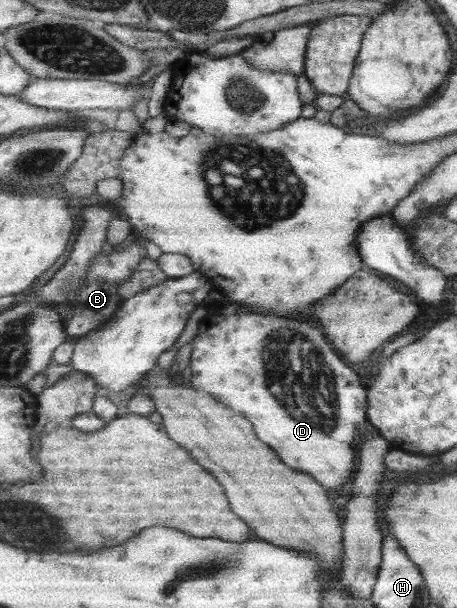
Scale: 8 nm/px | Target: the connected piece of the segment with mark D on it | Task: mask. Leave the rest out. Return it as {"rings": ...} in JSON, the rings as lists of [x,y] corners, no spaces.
{"rings":[[[217,312],[210,313],[199,322],[197,334],[191,342],[195,342],[191,382],[196,389],[215,394],[225,404],[229,404],[232,411],[245,414],[255,424],[258,437],[271,445],[291,468],[314,476],[329,490],[339,488],[351,480],[355,468],[353,442],[357,438],[357,426],[368,421],[368,390],[361,386],[357,372],[337,356],[337,352],[317,328],[287,316],[241,316],[241,312],[225,316]]]}

